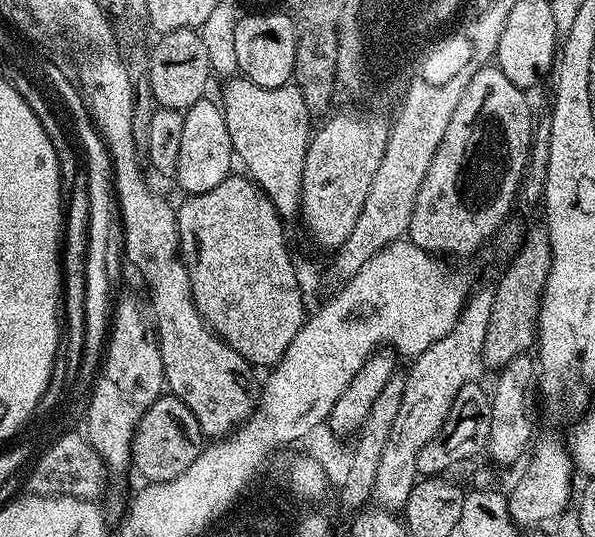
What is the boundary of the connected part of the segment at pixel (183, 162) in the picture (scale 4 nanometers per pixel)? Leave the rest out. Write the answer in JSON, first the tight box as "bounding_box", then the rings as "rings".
{"bounding_box":[174,99,234,195],"rings":[[[199,99],[184,112],[182,146],[178,153],[178,169],[174,179],[175,182],[180,182],[181,189],[188,195],[206,193],[214,189],[214,185],[222,185],[222,181],[226,181],[234,171],[234,152],[230,129],[226,129],[224,108],[219,102],[211,103],[210,99]]]}

